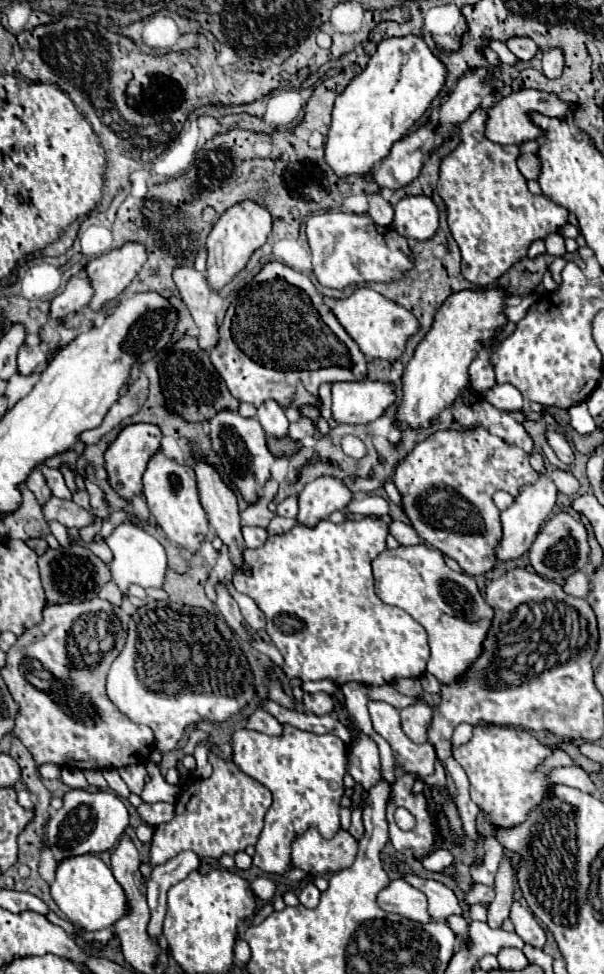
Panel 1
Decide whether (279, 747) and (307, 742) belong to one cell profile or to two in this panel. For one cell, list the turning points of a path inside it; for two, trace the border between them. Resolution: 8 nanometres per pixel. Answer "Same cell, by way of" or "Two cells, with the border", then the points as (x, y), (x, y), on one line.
Same cell, by way of (285, 741)

